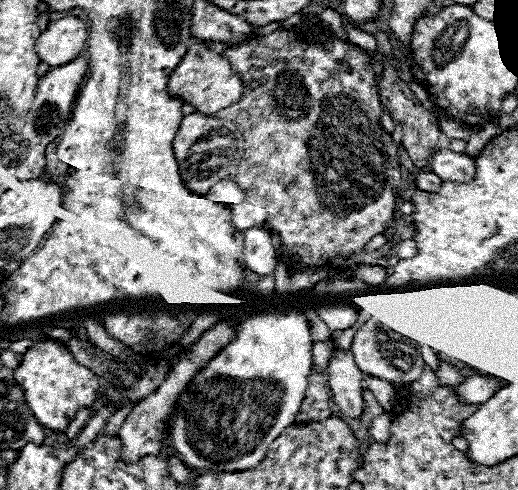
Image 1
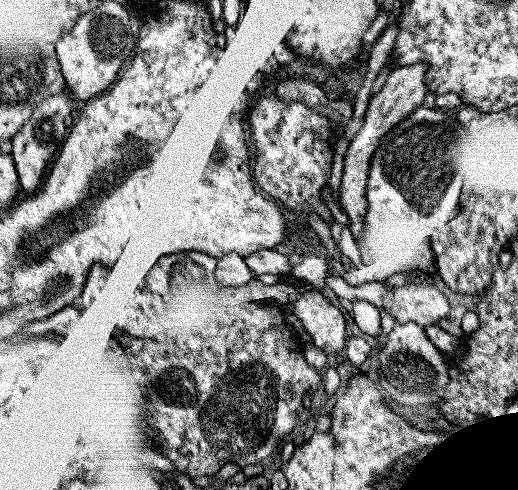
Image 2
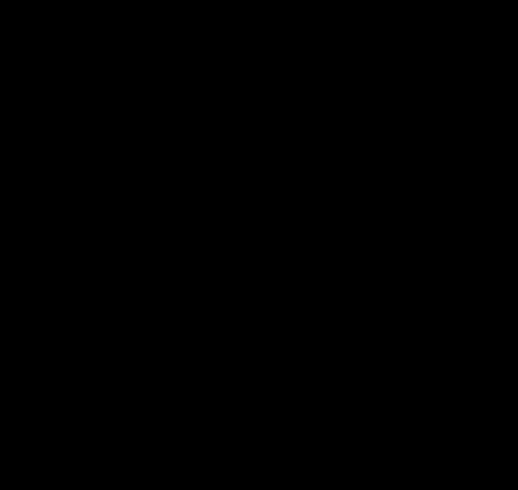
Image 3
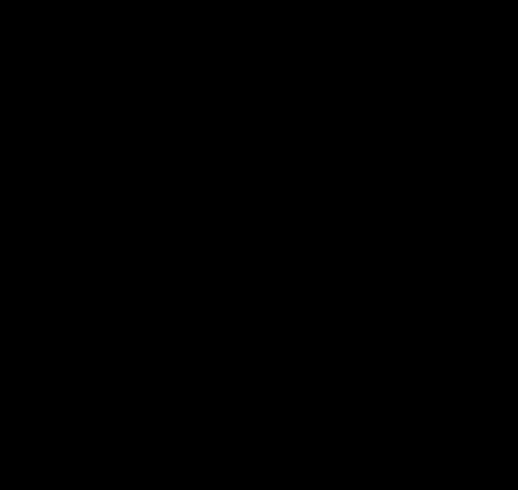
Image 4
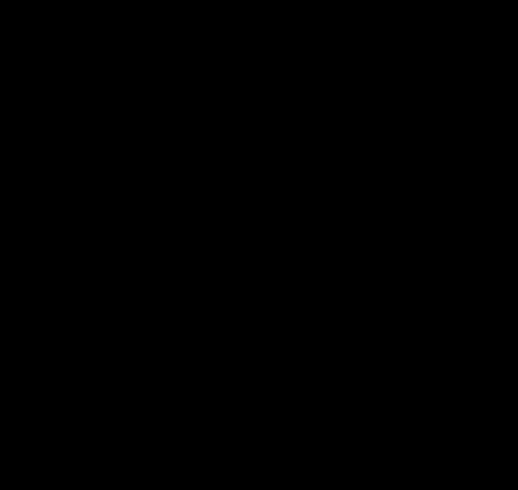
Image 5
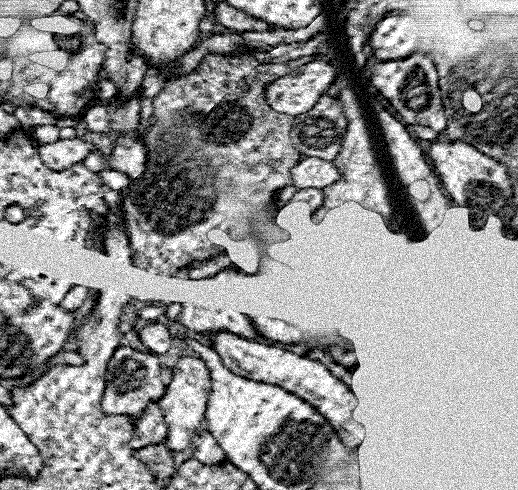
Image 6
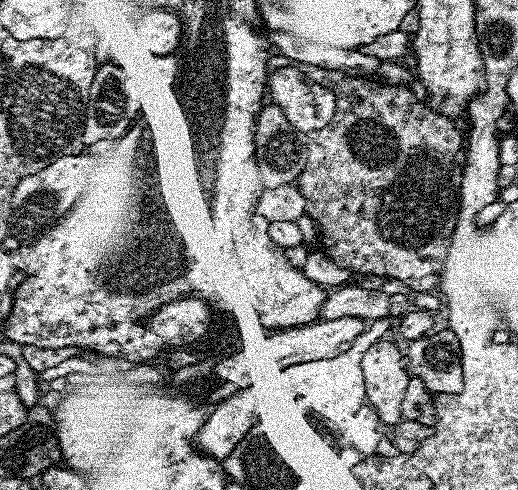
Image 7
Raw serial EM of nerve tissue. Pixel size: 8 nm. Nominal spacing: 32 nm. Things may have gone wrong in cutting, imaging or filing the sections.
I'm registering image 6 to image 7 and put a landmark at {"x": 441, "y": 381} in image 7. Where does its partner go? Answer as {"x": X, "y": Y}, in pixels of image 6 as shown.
{"x": 125, "y": 401}

